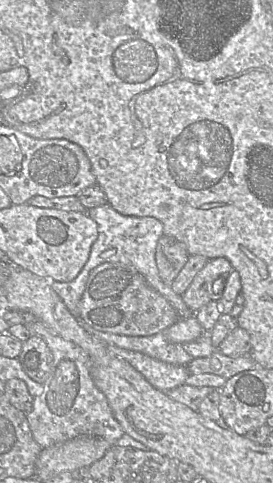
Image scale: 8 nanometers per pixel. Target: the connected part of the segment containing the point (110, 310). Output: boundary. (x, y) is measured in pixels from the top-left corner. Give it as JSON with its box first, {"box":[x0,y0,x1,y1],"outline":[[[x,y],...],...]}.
{"box":[79,262,178,336],"outline":[[[107,262],[90,272],[79,303],[80,320],[93,329],[125,336],[151,336],[178,320],[177,311],[133,266]]]}

